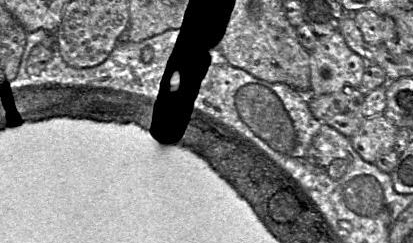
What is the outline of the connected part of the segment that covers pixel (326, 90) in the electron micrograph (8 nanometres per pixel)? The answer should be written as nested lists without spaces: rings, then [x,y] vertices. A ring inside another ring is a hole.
[[[338,30],[318,36],[310,51],[310,94],[319,96],[341,91],[344,87],[357,88],[366,65],[367,62],[347,46]]]

